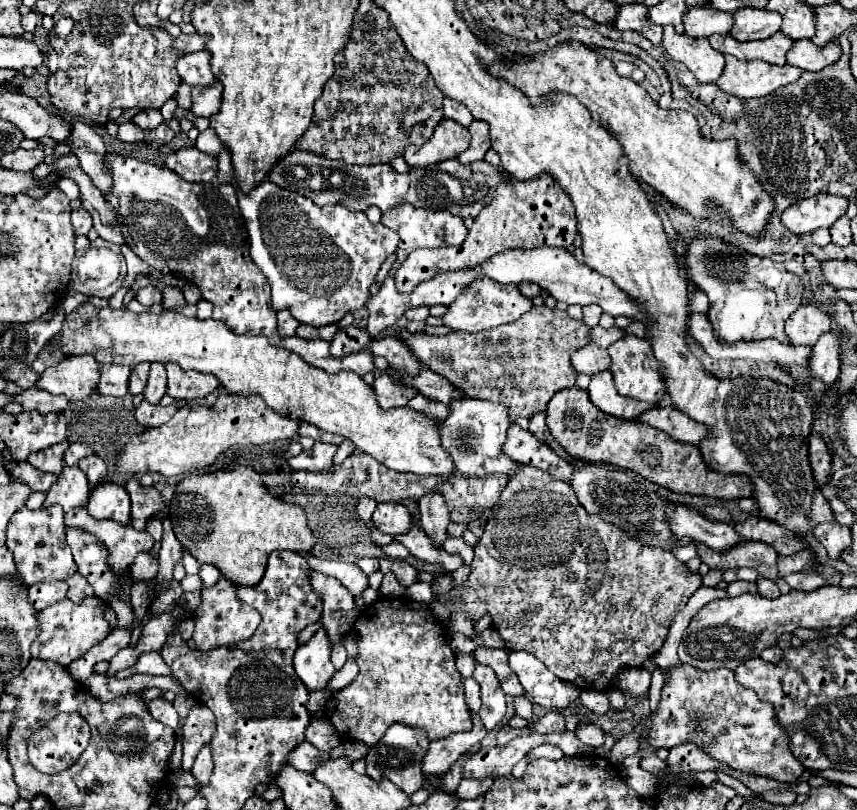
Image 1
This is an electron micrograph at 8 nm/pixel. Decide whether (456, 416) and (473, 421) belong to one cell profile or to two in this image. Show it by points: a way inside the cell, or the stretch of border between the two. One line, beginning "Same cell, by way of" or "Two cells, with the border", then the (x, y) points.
Same cell, by way of (464, 421)

